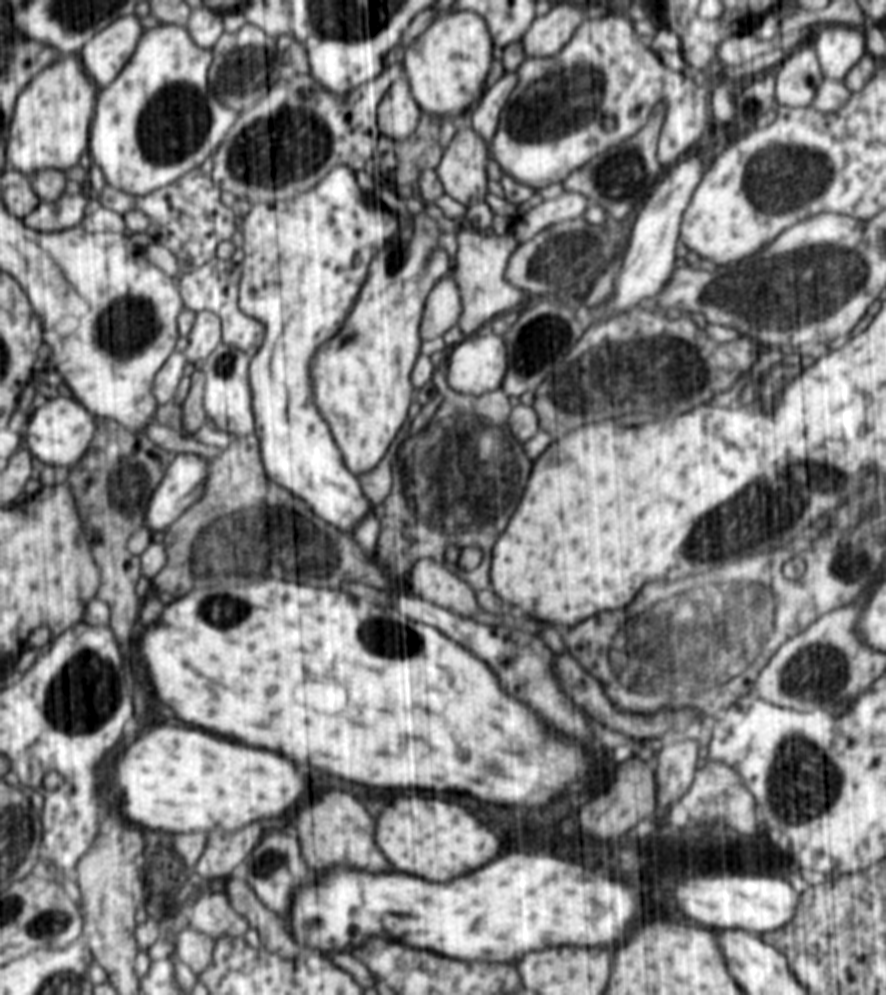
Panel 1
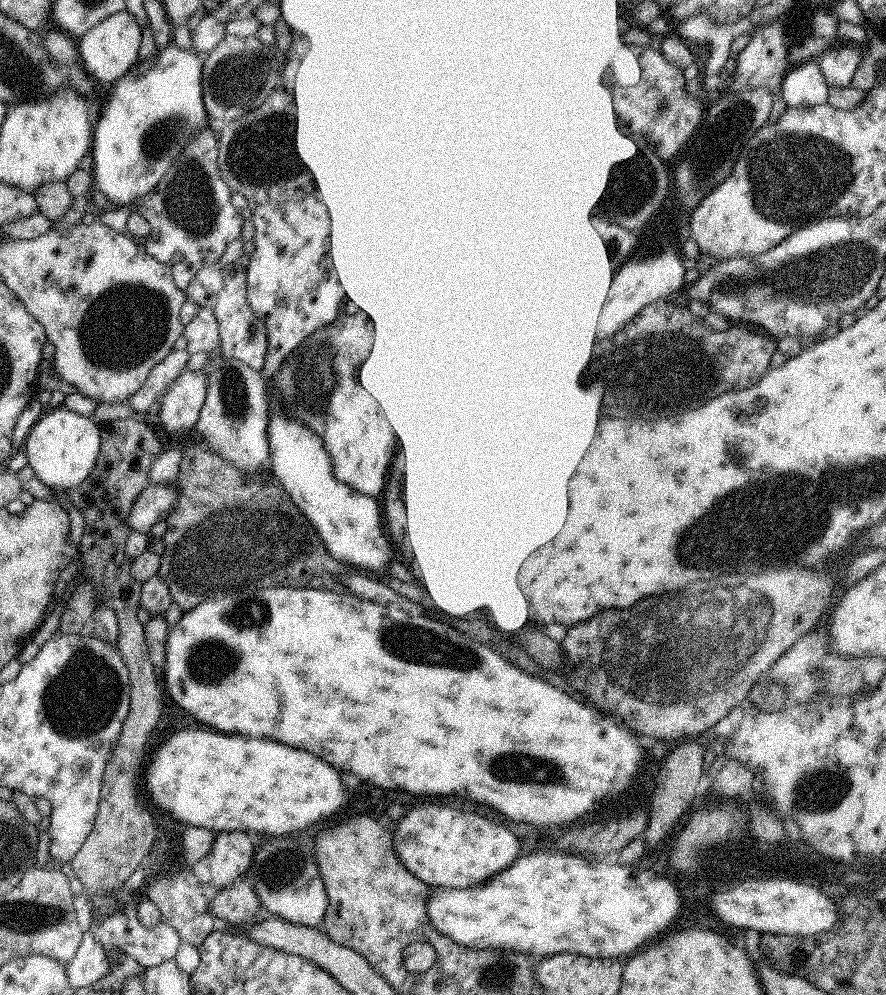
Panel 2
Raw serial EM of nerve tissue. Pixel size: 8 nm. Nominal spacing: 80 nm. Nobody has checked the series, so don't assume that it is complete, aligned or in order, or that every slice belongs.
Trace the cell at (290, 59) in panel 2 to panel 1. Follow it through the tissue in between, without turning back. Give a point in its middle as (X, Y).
(347, 19)

